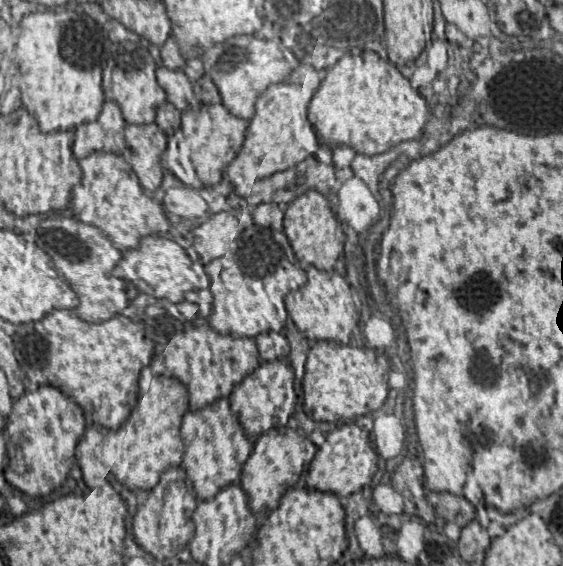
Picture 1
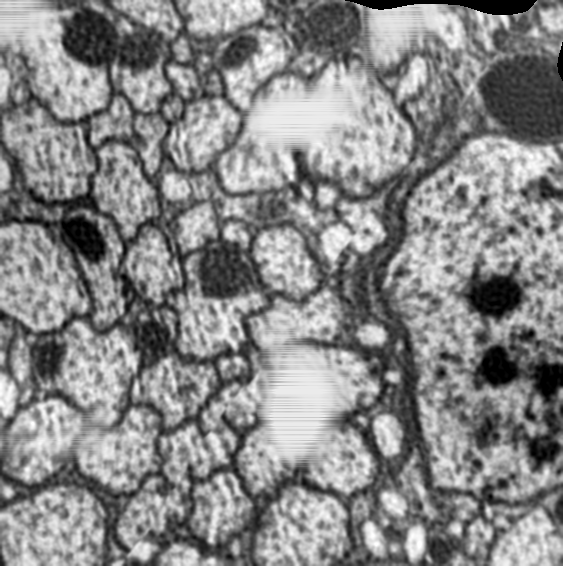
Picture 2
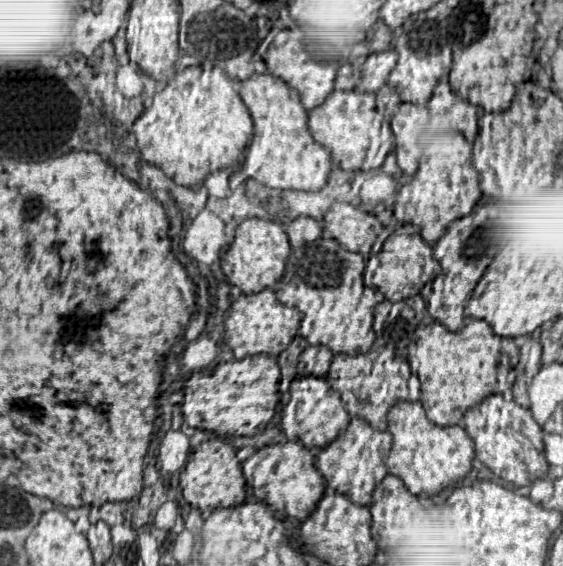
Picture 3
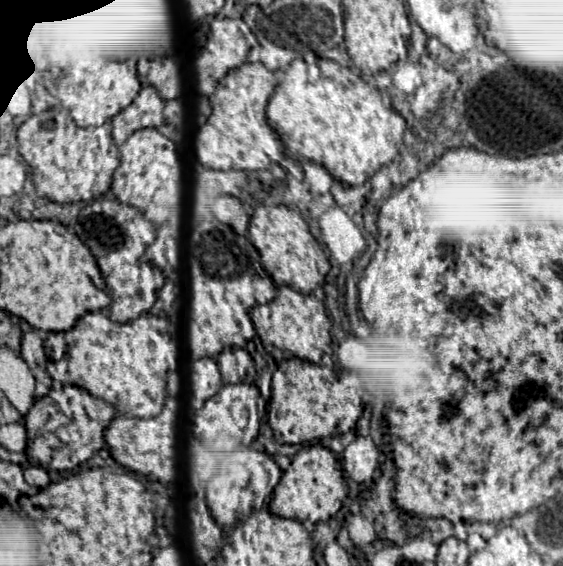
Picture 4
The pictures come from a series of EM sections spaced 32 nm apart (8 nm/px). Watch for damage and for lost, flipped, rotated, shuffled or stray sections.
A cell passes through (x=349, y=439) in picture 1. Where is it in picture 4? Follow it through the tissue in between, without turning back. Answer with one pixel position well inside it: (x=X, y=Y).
(x=312, y=490)

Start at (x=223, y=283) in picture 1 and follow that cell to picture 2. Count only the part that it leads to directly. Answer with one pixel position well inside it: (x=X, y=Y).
(x=217, y=292)

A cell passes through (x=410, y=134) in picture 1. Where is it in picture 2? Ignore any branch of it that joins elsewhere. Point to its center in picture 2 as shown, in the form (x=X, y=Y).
(x=360, y=134)

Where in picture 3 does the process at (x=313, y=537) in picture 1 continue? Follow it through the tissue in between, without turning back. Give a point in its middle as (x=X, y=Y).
(x=241, y=548)

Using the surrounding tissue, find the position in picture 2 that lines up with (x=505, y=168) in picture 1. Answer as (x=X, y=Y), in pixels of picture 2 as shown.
(x=517, y=175)

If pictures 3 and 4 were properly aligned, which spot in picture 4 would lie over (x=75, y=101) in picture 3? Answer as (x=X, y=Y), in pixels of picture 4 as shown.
(x=471, y=98)

